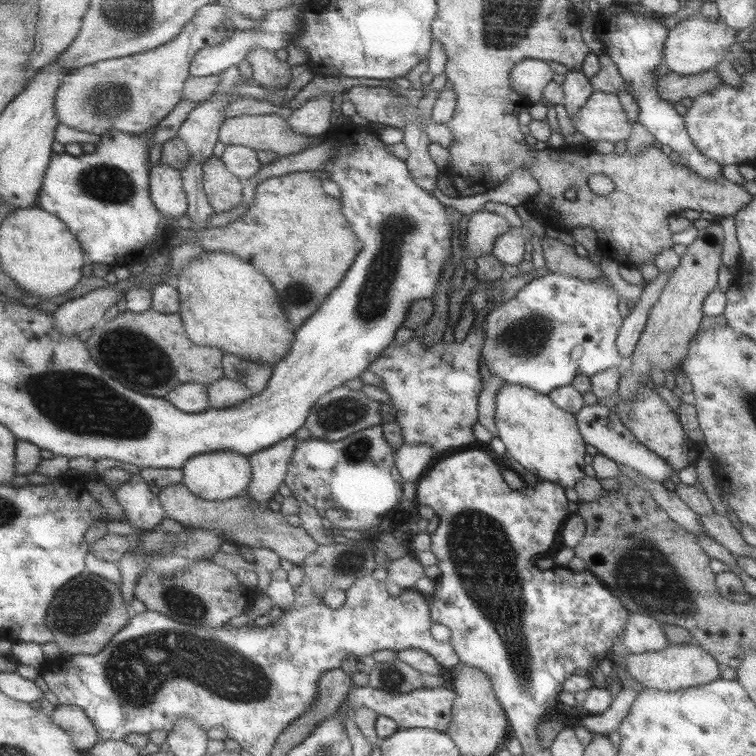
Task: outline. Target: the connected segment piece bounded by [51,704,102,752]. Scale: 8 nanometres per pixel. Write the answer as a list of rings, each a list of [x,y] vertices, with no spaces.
[[[61,705],[51,712],[53,722],[67,730],[79,750],[89,751],[102,741],[97,726],[79,705]]]

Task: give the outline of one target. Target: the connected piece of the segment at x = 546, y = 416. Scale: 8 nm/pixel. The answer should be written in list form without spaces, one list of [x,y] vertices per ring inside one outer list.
[[[504,381],[503,386],[495,394],[494,424],[497,429],[497,438],[506,448],[505,454],[511,456],[531,474],[554,482],[563,488],[573,488],[574,484],[585,476],[583,466],[586,464],[583,456],[586,454],[586,442],[579,434],[575,415],[555,406],[545,394],[537,394],[535,390]]]

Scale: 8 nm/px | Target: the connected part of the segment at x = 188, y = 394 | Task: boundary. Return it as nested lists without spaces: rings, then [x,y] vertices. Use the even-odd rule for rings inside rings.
[[[197,382],[177,386],[170,391],[168,399],[179,407],[179,410],[188,413],[200,413],[212,407],[209,386]]]

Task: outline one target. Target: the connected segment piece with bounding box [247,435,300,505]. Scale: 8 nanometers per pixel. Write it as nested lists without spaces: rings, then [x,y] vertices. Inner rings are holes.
[[[293,435],[249,456],[254,466],[254,480],[247,495],[267,504],[284,483],[299,443]]]

